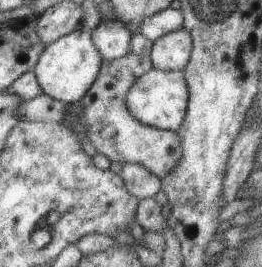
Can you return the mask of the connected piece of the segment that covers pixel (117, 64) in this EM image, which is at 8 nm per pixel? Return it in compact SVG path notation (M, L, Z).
M129 53L120 59L102 59L100 75L90 87L90 91L82 97L85 109L78 115L68 114L68 106L46 93L41 96L24 100L21 105L22 120L31 122L63 123L77 133L77 138L88 139L96 147L97 152L103 153L111 161L123 164L144 164L164 181L176 169L176 164L182 158L182 144L179 135L174 130L163 130L142 123L130 111L127 95L139 77L146 75L154 68L151 56L141 56Z

